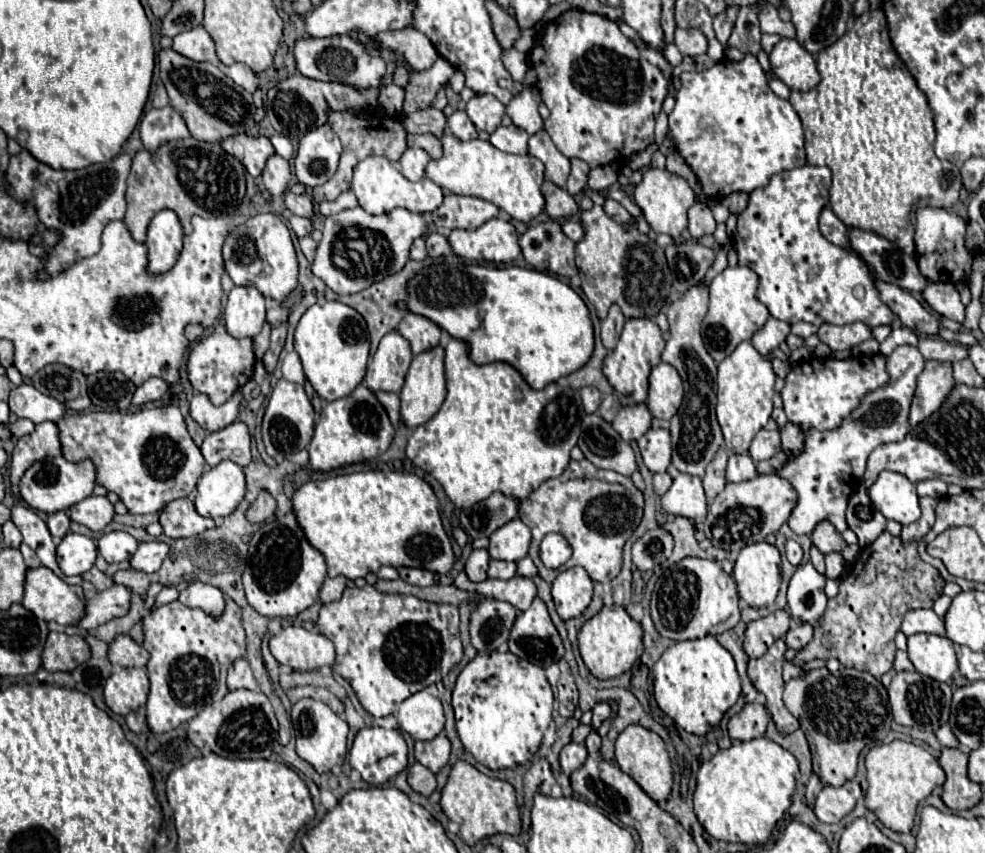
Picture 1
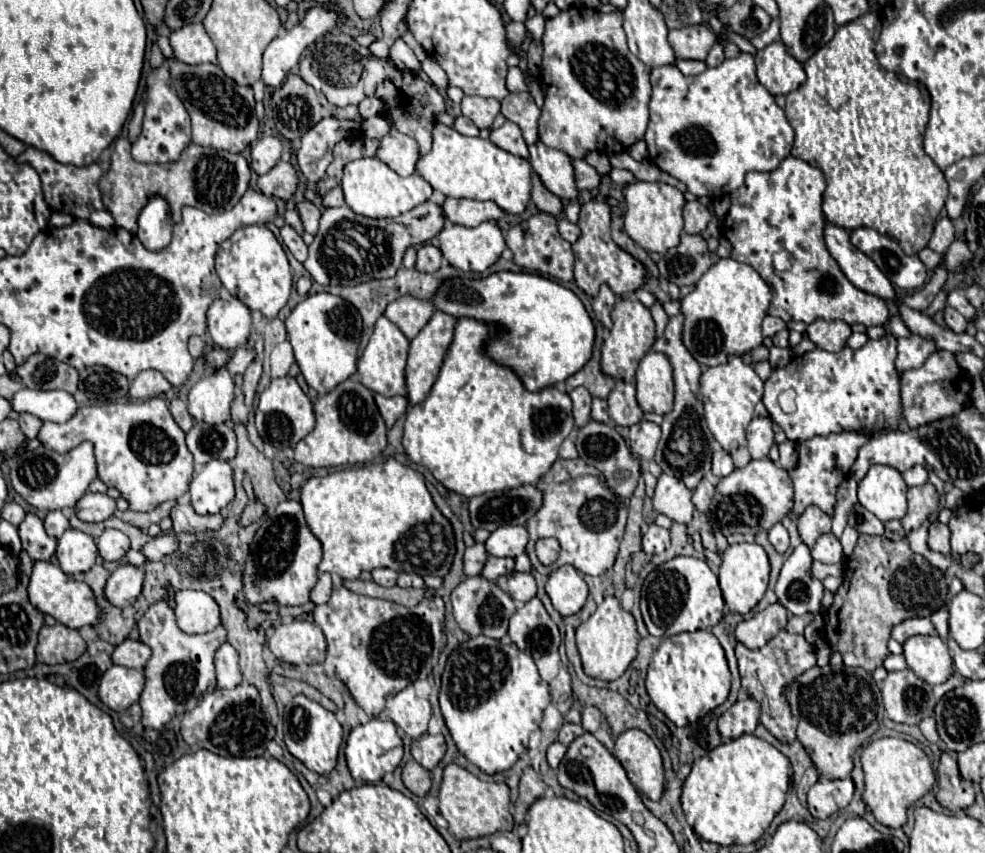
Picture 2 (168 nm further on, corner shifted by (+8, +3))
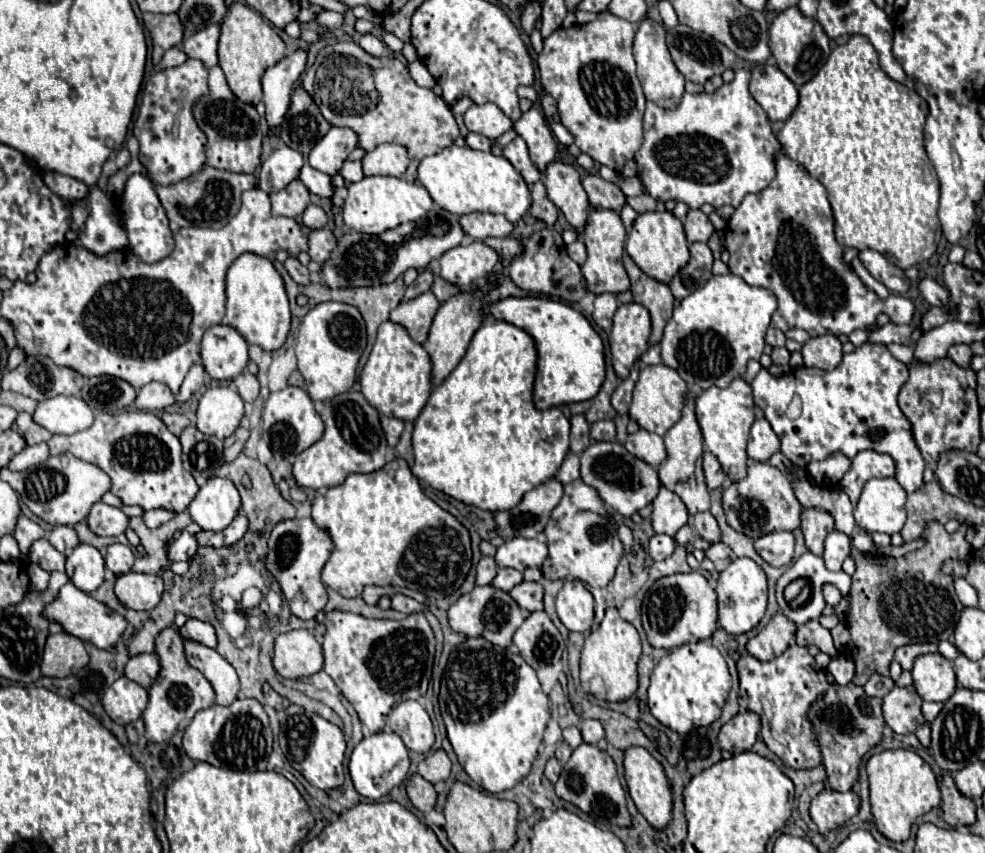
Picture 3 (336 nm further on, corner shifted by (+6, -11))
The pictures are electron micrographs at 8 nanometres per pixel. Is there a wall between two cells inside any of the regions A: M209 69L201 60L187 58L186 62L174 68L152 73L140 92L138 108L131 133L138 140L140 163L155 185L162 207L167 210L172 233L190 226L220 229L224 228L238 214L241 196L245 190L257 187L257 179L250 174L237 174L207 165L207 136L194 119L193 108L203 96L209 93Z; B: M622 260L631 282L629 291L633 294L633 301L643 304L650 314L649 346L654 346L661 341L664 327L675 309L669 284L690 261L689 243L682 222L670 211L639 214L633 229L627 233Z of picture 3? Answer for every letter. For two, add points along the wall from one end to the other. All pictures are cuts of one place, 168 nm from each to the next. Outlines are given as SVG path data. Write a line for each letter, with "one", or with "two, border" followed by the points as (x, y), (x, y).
A: two, border (206, 165), (175, 183), (155, 185)
B: two, border (625, 253), (648, 276), (668, 285)

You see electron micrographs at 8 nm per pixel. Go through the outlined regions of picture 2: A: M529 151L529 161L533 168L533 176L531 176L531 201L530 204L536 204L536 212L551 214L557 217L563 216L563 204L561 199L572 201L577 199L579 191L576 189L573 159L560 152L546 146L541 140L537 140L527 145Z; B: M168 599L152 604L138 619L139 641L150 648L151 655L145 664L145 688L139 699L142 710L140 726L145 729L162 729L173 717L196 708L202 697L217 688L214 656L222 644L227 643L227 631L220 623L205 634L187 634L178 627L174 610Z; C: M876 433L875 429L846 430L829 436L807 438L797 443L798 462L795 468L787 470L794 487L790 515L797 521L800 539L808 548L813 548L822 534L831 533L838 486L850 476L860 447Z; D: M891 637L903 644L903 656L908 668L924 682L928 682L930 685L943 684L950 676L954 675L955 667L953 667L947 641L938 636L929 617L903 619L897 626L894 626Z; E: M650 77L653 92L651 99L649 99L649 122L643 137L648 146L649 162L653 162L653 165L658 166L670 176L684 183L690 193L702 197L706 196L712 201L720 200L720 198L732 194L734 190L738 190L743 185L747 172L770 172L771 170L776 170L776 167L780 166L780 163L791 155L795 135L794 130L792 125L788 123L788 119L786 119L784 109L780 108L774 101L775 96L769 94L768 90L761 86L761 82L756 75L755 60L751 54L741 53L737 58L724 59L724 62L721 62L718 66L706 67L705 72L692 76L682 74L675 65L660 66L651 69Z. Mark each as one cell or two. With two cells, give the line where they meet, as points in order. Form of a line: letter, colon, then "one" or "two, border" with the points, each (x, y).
A: two, border (533, 173), (539, 177), (540, 181), (548, 189), (561, 198)
B: one
C: two, border (832, 517), (817, 505), (810, 505), (797, 520)
D: two, border (936, 634), (912, 635), (902, 643)
E: one

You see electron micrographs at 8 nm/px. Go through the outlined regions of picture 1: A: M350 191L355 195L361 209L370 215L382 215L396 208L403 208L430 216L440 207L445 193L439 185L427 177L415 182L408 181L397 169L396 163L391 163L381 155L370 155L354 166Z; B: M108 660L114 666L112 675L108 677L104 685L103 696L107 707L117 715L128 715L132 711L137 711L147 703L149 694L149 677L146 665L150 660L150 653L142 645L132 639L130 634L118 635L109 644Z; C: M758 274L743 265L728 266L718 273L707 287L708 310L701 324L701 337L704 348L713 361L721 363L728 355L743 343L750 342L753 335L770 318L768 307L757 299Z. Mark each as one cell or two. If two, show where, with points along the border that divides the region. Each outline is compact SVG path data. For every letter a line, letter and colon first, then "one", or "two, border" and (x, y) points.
A: one
B: two, border (114, 667), (129, 667), (144, 668)
C: one

